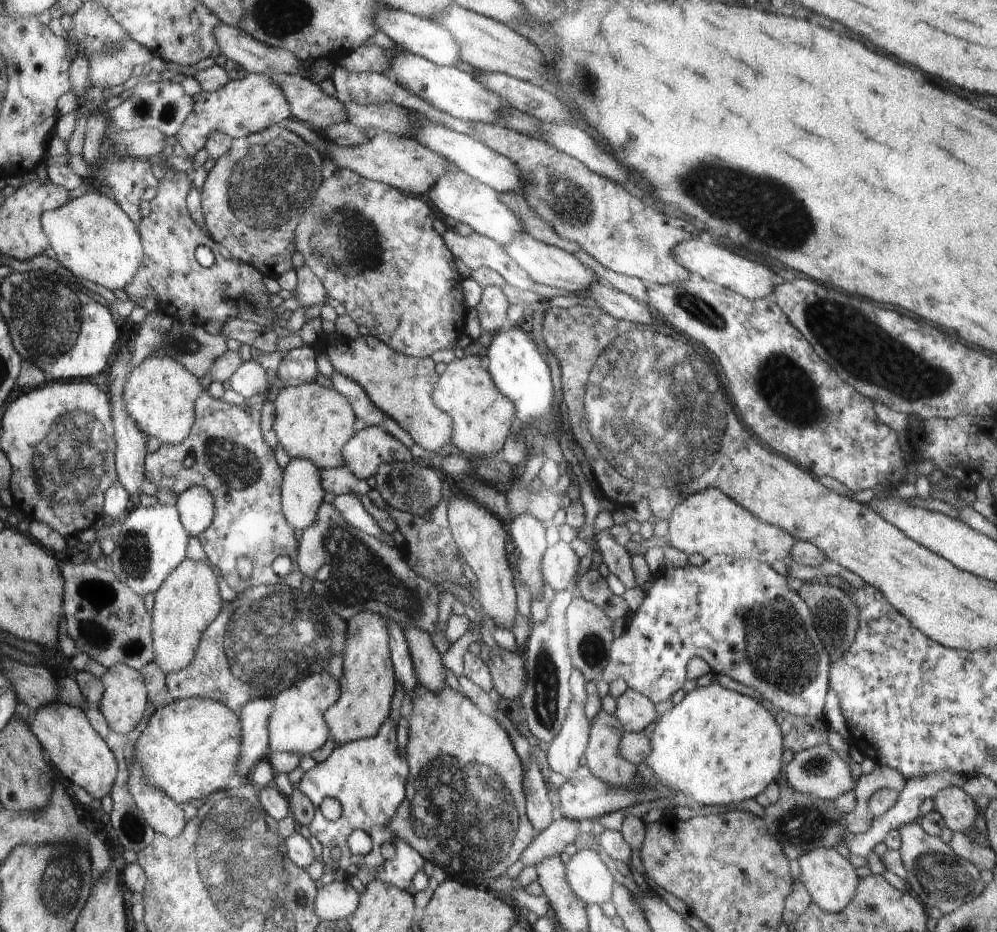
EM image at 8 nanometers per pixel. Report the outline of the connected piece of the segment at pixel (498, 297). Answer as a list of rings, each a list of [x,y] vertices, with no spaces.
[[[489,286],[483,288],[480,303],[476,310],[480,319],[482,331],[494,332],[508,328],[506,312],[508,299],[500,287]]]

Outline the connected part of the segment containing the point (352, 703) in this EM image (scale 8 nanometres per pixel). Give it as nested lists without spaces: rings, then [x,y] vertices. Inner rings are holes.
[[[362,611],[347,622],[348,640],[343,650],[343,673],[340,678],[341,698],[326,712],[333,739],[338,745],[376,736],[390,714],[396,680],[388,652],[391,634],[387,620],[372,611]]]

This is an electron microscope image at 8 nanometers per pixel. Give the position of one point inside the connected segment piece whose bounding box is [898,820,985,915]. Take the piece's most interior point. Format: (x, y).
(938, 877)

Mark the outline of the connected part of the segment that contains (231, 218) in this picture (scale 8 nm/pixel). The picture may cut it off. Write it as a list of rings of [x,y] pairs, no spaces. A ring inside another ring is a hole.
[[[280,124],[235,138],[228,152],[218,158],[207,173],[201,190],[201,207],[209,236],[226,250],[230,250],[232,258],[248,263],[262,275],[266,275],[266,278],[286,278],[290,270],[298,270],[298,262],[294,262],[294,258],[298,258],[297,240],[299,231],[302,230],[302,218],[306,218],[306,210],[317,198],[327,179],[322,174],[322,164],[324,156],[303,138]]]

